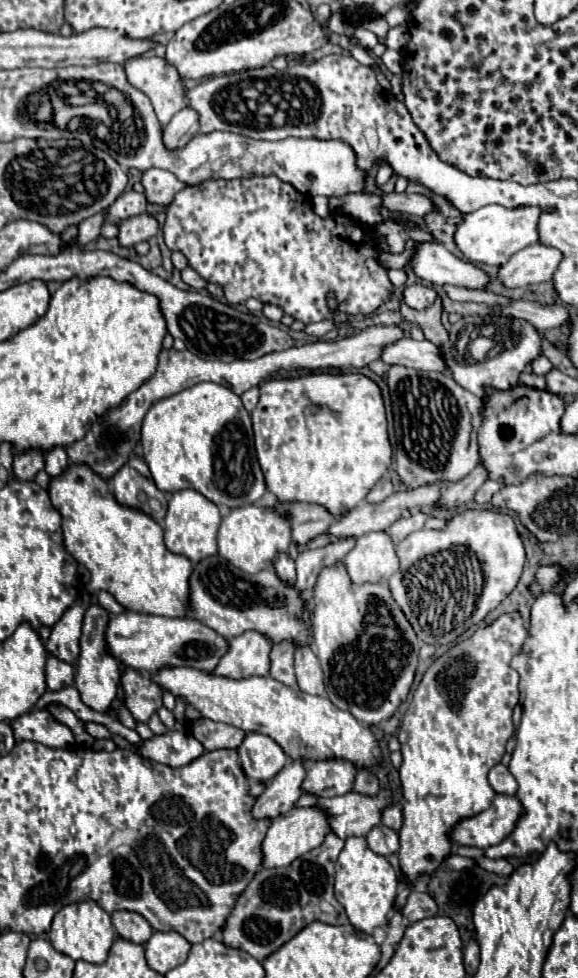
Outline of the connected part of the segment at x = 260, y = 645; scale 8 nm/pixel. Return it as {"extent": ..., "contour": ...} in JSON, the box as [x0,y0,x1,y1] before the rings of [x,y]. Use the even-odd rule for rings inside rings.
{"extent":[213,632,273,678],"contour":[[[243,632],[229,640],[229,652],[221,658],[219,666],[213,670],[227,678],[247,678],[247,676],[267,676],[269,674],[269,652],[273,642],[259,632]]]}

